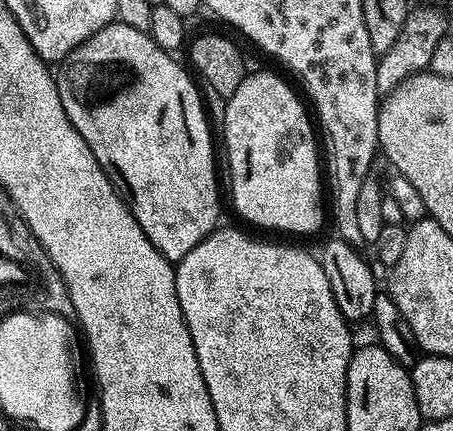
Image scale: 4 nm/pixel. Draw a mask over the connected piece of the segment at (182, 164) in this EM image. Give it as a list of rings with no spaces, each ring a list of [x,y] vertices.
[[[114,21],[71,51],[60,62],[58,69],[61,70],[56,70],[55,76],[67,119],[71,119],[75,131],[87,139],[87,147],[91,147],[95,159],[99,159],[99,167],[129,204],[139,227],[143,227],[143,235],[151,239],[167,260],[176,263],[218,228],[221,193],[217,190],[213,137],[209,134],[201,97],[193,86],[190,70],[173,57],[176,56],[170,50],[158,47],[148,33]]]

